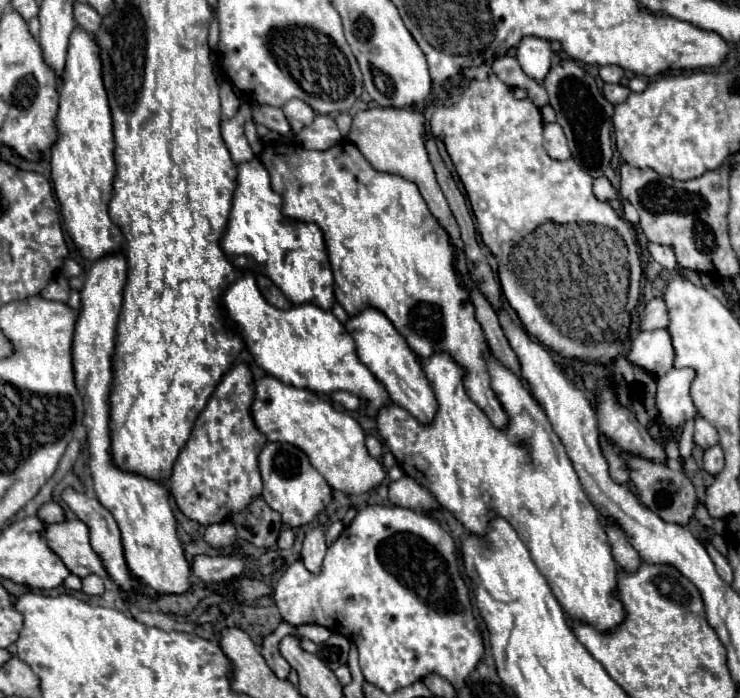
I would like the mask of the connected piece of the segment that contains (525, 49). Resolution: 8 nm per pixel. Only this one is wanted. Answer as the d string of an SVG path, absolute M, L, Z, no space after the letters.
M527 36L517 46L517 60L523 72L537 82L541 82L547 76L551 68L551 56L553 56L553 50L549 46L549 40L543 40L543 38Z

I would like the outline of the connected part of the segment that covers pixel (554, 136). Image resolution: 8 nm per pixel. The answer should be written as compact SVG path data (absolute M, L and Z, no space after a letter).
M557 122L545 124L543 138L545 138L545 150L551 158L555 158L555 160L569 160L571 158L565 134Z

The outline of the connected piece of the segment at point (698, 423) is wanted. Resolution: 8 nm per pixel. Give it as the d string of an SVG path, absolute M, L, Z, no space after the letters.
M701 416L695 418L695 434L693 434L693 442L701 448L701 450L707 450L711 448L713 444L719 444L719 436L717 436L717 430Z

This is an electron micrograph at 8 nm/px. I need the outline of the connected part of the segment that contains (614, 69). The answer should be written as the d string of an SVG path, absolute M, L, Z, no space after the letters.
M601 66L599 68L599 76L603 78L603 82L619 84L621 78L623 78L623 70L619 66Z

